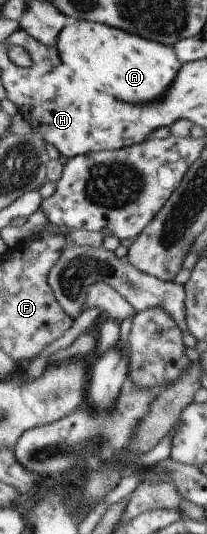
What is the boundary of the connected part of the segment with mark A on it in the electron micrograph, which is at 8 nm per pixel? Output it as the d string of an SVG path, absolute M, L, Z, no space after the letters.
M86 19L70 20L59 34L56 46L63 63L69 63L71 69L75 69L85 81L89 81L99 91L109 92L109 95L132 104L150 104L160 100L172 88L184 64L177 57L174 47L106 23Z

